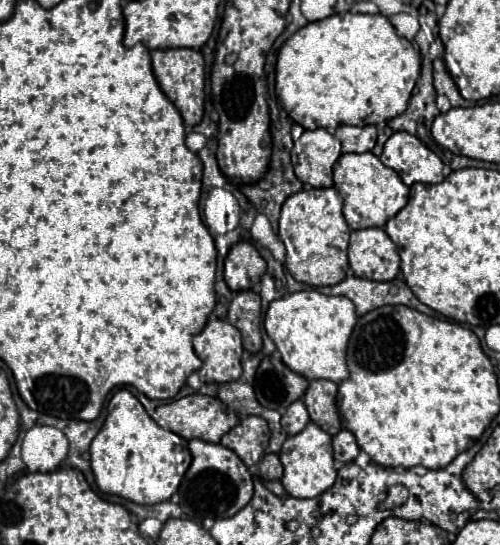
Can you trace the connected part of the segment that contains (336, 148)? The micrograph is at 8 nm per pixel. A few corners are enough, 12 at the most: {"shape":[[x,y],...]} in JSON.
{"shape":[[305,130],[291,150],[295,174],[313,188],[333,186],[341,142]]}

